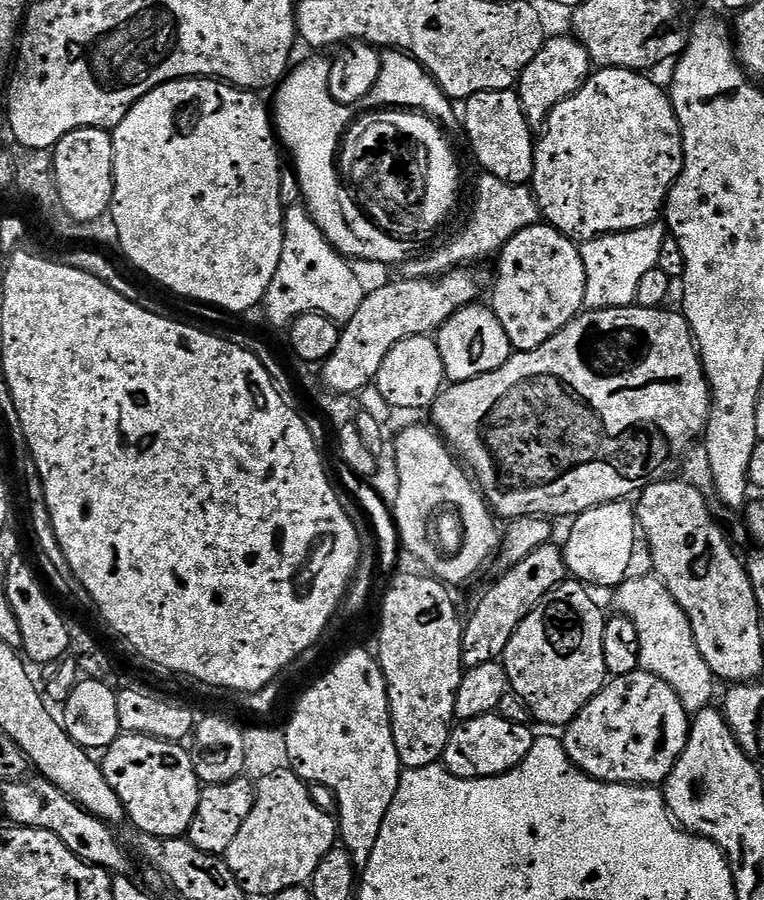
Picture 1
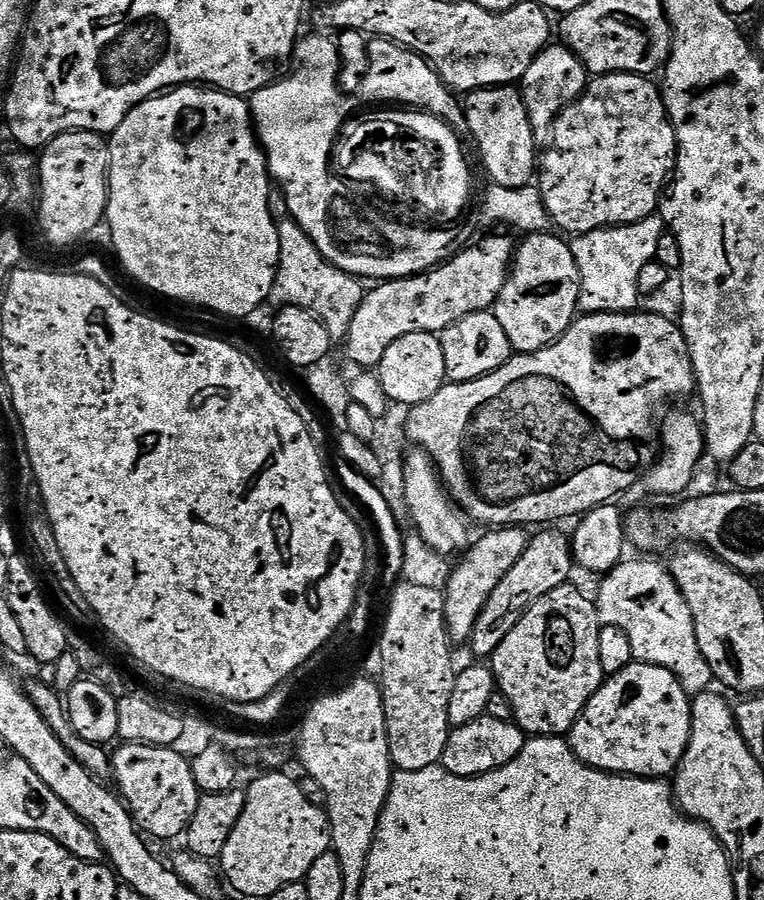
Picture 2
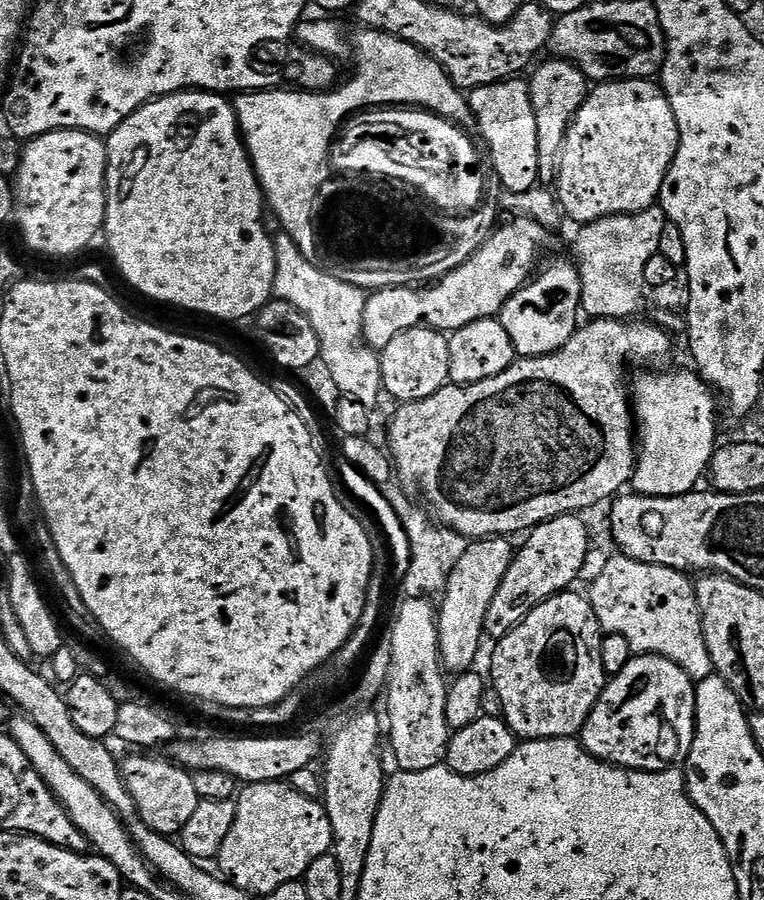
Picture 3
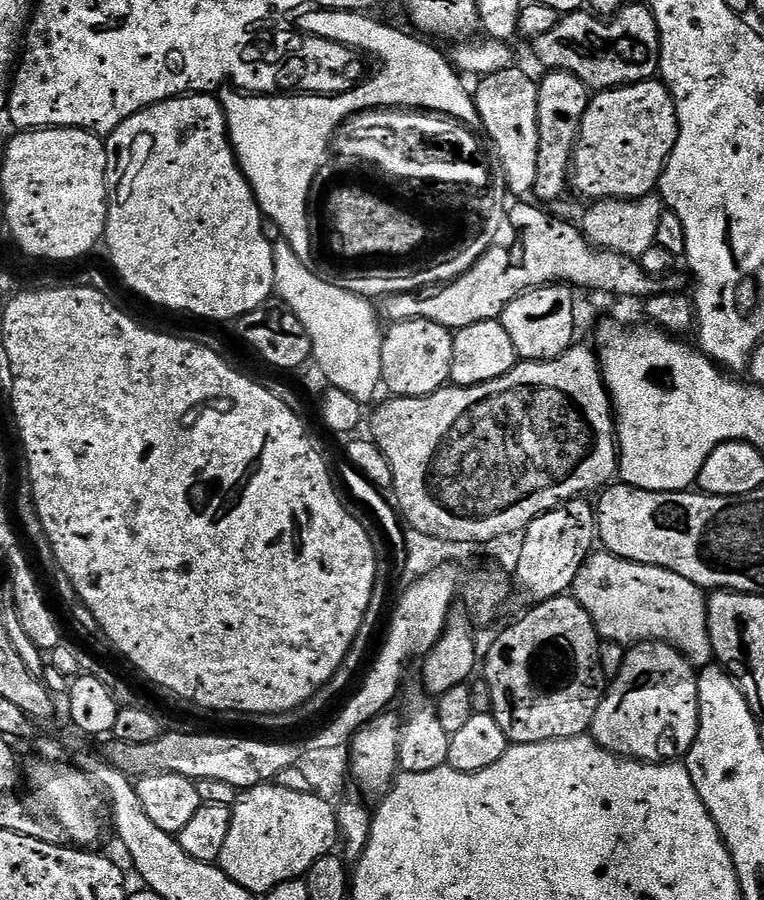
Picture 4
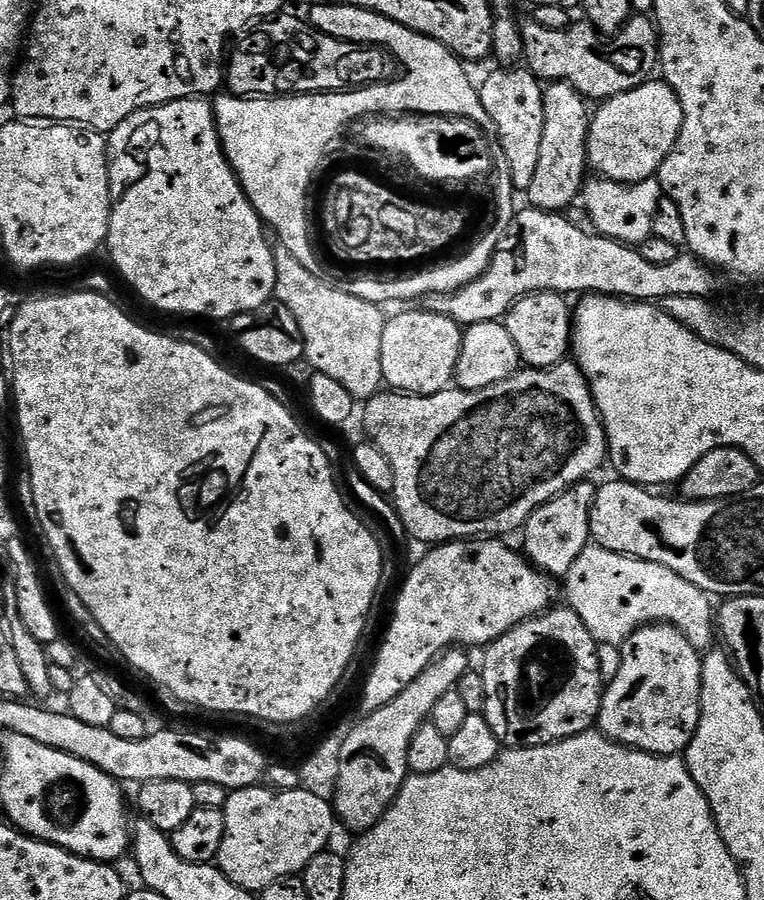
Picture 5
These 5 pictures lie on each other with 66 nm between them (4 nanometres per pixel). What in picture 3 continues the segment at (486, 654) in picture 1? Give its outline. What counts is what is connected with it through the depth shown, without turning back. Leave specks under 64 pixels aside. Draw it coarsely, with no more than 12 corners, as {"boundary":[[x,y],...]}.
{"boundary":[[576,514],[536,525],[486,610],[498,641],[588,560]]}

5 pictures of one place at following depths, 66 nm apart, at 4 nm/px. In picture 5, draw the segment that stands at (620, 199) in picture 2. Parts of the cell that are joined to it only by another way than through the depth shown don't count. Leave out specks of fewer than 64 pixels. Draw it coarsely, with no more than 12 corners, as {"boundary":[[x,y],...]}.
{"boundary":[[653,78],[591,113],[588,162],[622,184],[657,175],[684,125]]}

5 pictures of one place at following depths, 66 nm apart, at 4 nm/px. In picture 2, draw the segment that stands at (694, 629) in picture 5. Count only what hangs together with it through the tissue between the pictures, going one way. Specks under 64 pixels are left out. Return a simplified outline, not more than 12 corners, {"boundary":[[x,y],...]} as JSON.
{"boundary":[[656,558],[625,559],[594,595],[633,661],[689,694],[714,677],[694,618]]}

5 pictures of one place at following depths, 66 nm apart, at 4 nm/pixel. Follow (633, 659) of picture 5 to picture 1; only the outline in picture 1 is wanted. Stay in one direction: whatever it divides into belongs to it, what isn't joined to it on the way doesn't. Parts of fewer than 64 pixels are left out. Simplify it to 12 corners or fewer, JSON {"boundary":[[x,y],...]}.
{"boundary":[[662,678],[609,679],[563,729],[587,776],[660,786],[690,714]]}

